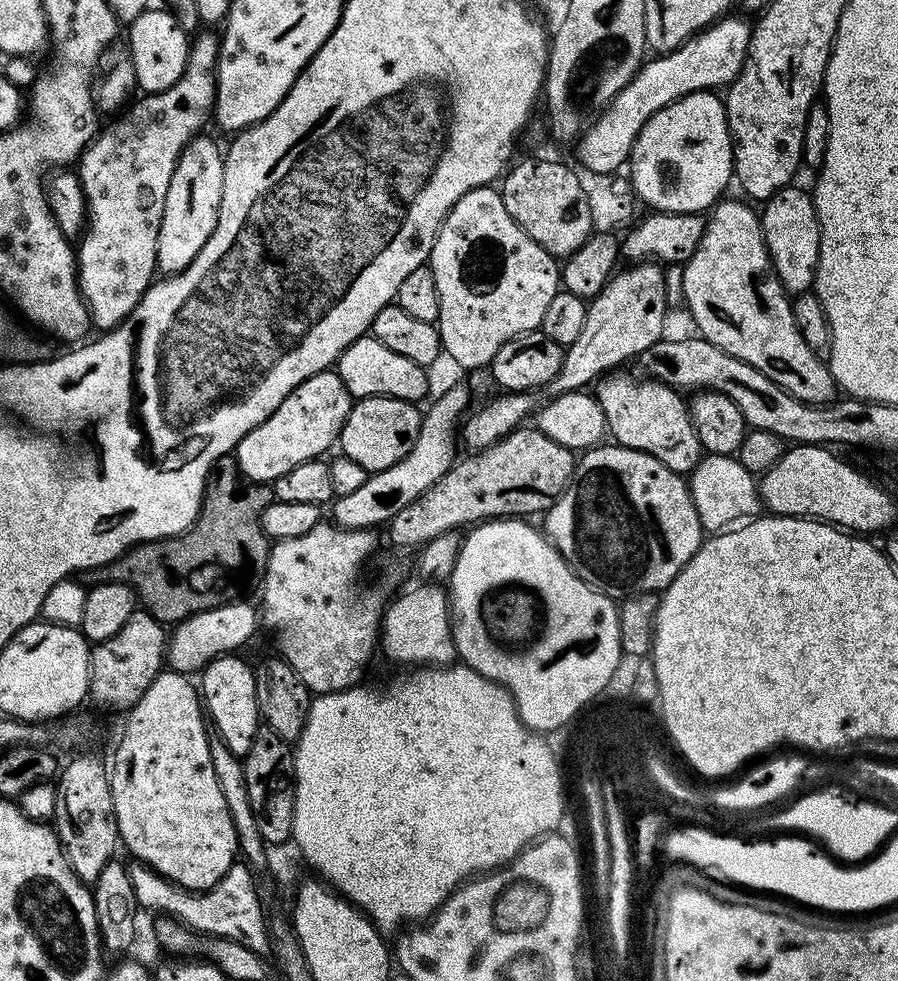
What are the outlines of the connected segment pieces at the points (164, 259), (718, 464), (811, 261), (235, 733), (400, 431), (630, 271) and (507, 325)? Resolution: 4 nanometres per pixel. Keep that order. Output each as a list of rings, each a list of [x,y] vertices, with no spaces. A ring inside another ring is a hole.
[[[204,135],[193,136],[182,150],[170,178],[170,190],[166,190],[166,206],[162,210],[161,229],[158,230],[156,258],[156,272],[164,276],[184,272],[186,266],[198,258],[198,250],[206,246],[218,222],[225,153],[210,137]]]
[[[705,455],[690,474],[690,487],[692,501],[698,510],[700,525],[705,533],[719,534],[745,518],[761,515],[762,501],[757,477],[750,470],[746,470],[746,466],[742,466],[742,462],[735,455]]]
[[[789,186],[780,188],[776,195],[762,208],[764,241],[768,247],[768,257],[772,259],[772,269],[780,280],[785,293],[799,294],[809,291],[816,283],[816,267],[820,261],[820,223],[816,217],[816,207],[807,191]]]
[[[240,654],[218,656],[199,673],[198,691],[211,727],[233,754],[243,758],[250,750],[250,742],[254,742],[254,734],[262,726],[260,707],[256,705],[256,673],[253,665],[248,665]]]
[[[389,396],[356,400],[340,431],[339,451],[358,462],[358,466],[362,466],[369,474],[394,466],[399,460],[406,458],[406,454],[410,454],[410,450],[418,442],[424,417],[421,409],[416,408],[419,407],[411,400]]]
[[[636,262],[628,266],[625,272],[617,271],[607,280],[601,292],[592,297],[588,304],[586,326],[582,326],[582,334],[578,334],[578,338],[574,338],[574,342],[565,347],[562,370],[558,370],[558,374],[546,389],[549,397],[587,389],[601,376],[624,366],[627,360],[635,361],[665,335],[664,315],[670,311],[670,305],[666,298],[666,286],[669,281],[664,277],[663,271],[665,272],[665,269],[659,263]]]
[[[495,187],[471,188],[446,214],[432,247],[430,267],[434,286],[438,286],[441,349],[460,368],[484,368],[492,363],[494,354],[502,350],[510,338],[535,332],[543,325],[546,310],[561,291],[561,265],[534,238],[530,238],[506,214],[499,191]]]

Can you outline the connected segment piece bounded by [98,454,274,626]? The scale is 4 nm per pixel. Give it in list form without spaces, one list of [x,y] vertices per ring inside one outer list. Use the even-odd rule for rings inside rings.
[[[229,454],[218,458],[208,471],[208,481],[204,484],[204,498],[200,501],[200,512],[196,516],[194,523],[184,532],[179,532],[176,536],[165,536],[162,540],[145,540],[143,544],[134,544],[127,552],[122,553],[117,560],[112,560],[99,569],[98,576],[101,581],[113,580],[130,585],[136,591],[137,601],[142,605],[143,611],[149,612],[155,620],[160,621],[165,626],[175,626],[181,620],[187,620],[188,617],[199,612],[208,612],[211,608],[217,608],[223,604],[231,604],[239,601],[240,596],[252,583],[259,581],[264,574],[264,567],[268,561],[268,549],[270,547],[270,538],[264,533],[264,528],[260,525],[262,514],[266,506],[270,506],[274,499],[274,488],[268,482],[253,482],[246,480],[240,472],[240,467],[236,464],[235,455]]]

